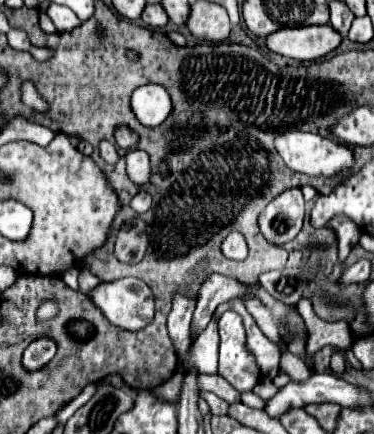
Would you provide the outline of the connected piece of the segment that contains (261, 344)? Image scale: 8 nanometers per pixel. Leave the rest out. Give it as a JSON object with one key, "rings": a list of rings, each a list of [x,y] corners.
{"rings":[[[235,298],[235,312],[241,315],[247,336],[247,346],[255,354],[255,360],[259,362],[263,378],[273,378],[279,368],[281,348],[275,346],[263,332],[259,332],[259,326],[255,326],[255,320],[251,320],[251,314],[247,312],[244,301]]]}

